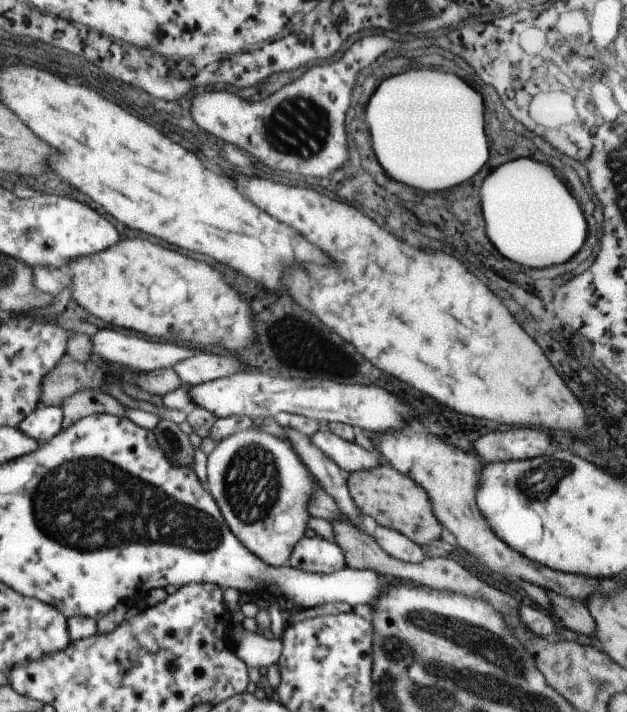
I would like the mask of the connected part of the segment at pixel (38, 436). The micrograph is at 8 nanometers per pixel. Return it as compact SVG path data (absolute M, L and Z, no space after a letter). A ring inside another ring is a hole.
M41 405L21 424L24 433L38 442L46 443L64 431L66 416L63 407Z

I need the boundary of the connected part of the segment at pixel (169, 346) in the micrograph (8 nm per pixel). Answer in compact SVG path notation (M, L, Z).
M102 330L94 335L92 340L92 354L98 354L106 362L122 364L122 366L128 366L138 371L154 372L155 370L173 369L178 362L192 358L196 354L196 350L179 346L176 342L154 342L154 340L146 340L142 336L124 334L118 330Z

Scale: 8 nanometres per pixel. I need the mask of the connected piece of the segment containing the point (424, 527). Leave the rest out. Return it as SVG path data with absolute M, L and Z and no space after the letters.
M382 464L374 470L353 472L349 478L349 492L362 515L370 516L378 525L388 527L404 534L416 544L426 545L430 540L440 540L441 521L434 516L429 493L410 476L398 472L393 465Z

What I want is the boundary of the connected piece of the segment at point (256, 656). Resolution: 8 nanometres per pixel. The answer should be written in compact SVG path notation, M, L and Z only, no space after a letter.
M244 629L240 632L242 637L236 644L238 647L236 652L244 656L246 664L251 663L260 669L268 668L268 666L279 662L282 654L281 637L269 640L261 632L253 633Z

